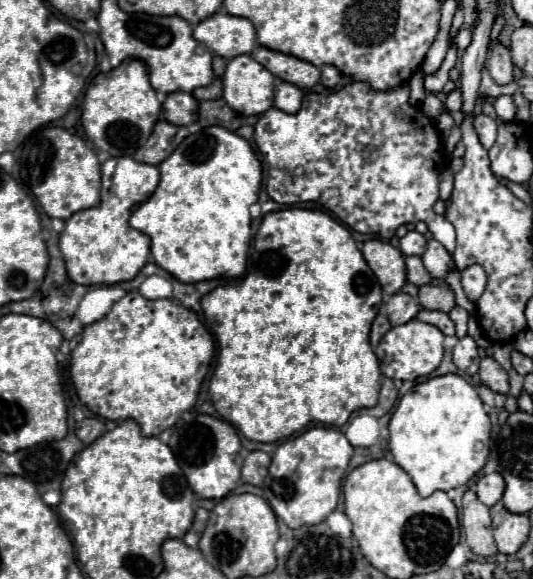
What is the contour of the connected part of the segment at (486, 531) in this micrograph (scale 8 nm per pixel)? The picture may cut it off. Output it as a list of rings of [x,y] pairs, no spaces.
[[[466,491],[462,499],[462,527],[466,535],[466,543],[472,549],[472,553],[480,557],[496,555],[496,543],[492,537],[492,521],[490,511],[484,503],[478,501],[474,491]]]

